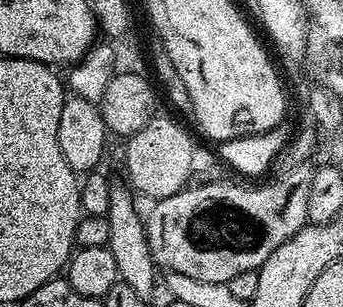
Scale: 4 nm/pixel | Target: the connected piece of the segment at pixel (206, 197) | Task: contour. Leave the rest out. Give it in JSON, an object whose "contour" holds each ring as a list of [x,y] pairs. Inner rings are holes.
{"contour":[[[300,173],[296,175],[294,180],[286,180],[286,182],[290,182],[290,186],[277,186],[272,180],[269,181],[266,186],[258,187],[257,190],[252,186],[239,186],[236,182],[208,182],[205,186],[195,186],[195,184],[192,184],[180,190],[174,196],[166,196],[165,198],[153,201],[151,203],[152,211],[146,214],[146,229],[148,231],[150,252],[152,253],[152,258],[155,260],[157,267],[164,272],[190,276],[190,280],[214,282],[217,284],[226,284],[231,278],[238,276],[242,272],[259,270],[261,264],[270,256],[270,252],[274,252],[274,248],[286,244],[286,240],[293,238],[308,222],[309,179],[303,173]]]}

